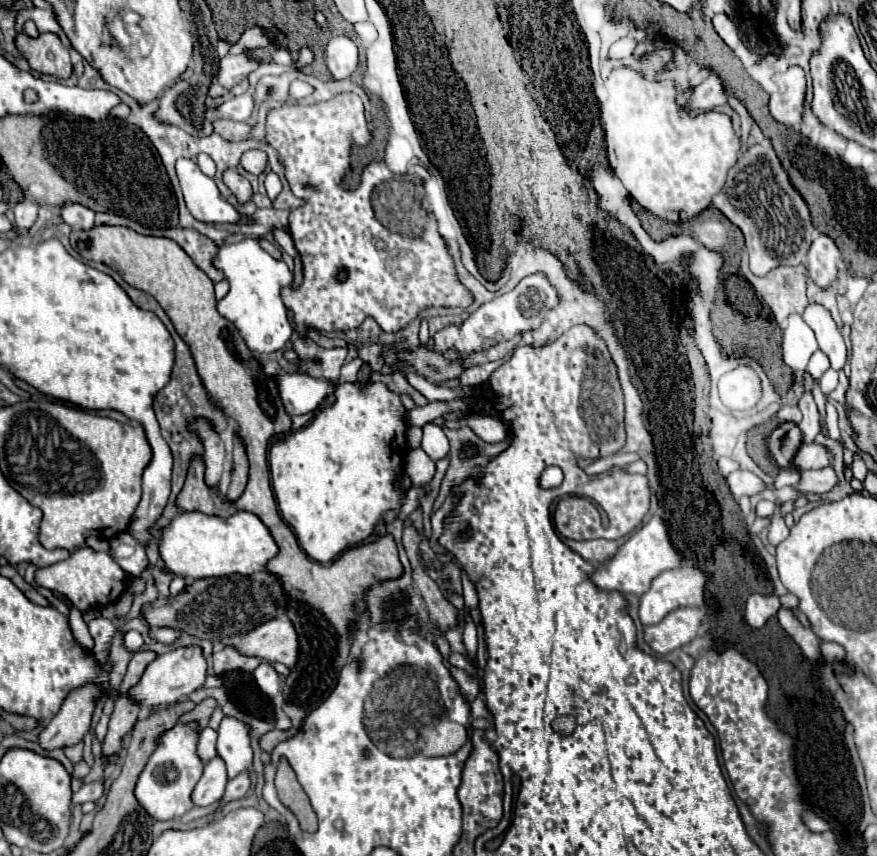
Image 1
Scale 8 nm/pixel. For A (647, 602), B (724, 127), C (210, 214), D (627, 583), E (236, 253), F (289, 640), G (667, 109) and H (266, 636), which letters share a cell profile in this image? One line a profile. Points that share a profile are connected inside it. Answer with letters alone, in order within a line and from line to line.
A
B G
C
D
E
F H

